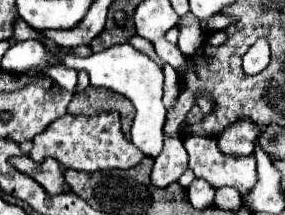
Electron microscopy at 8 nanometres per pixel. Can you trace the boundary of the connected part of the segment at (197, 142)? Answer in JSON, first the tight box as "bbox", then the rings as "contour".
{"bbox":[184,136,258,196],"contour":[[[190,136],[184,140],[184,148],[190,156],[190,168],[196,178],[204,178],[214,188],[232,186],[246,196],[258,180],[256,158],[250,156],[228,156],[220,152],[216,138]]]}

